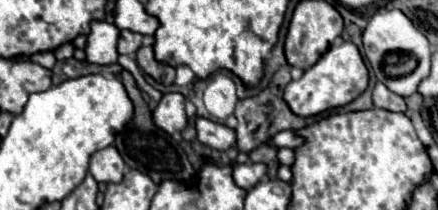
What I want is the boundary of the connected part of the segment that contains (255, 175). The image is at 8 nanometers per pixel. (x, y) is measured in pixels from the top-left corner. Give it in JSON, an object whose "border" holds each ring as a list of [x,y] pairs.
{"border":[[[235,164],[233,180],[243,190],[251,190],[267,174],[267,164]]]}

